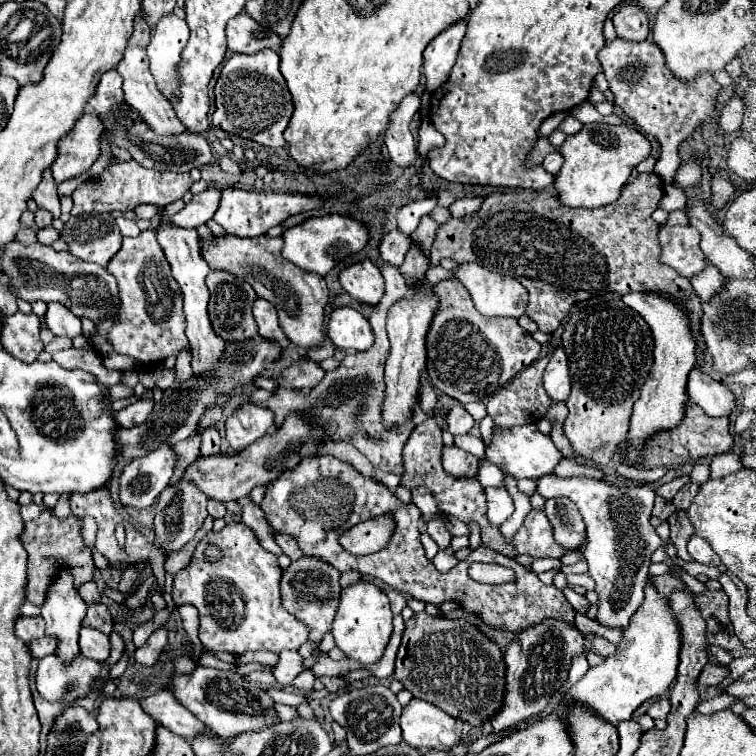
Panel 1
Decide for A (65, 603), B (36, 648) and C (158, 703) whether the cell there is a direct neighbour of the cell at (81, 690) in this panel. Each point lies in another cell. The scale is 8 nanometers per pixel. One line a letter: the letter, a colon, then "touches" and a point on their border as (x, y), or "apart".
A: touches (63, 662)
B: touches (46, 656)
C: apart

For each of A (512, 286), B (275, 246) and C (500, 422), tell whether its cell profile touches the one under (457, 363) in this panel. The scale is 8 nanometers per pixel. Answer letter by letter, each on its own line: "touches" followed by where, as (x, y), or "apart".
A: touches (474, 305)
B: apart
C: touches (514, 375)

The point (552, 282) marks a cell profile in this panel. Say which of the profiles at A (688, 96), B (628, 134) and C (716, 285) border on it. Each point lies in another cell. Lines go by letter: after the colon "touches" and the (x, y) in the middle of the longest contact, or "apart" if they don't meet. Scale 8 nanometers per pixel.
A: touches (659, 177)
B: touches (592, 207)
C: touches (695, 291)

